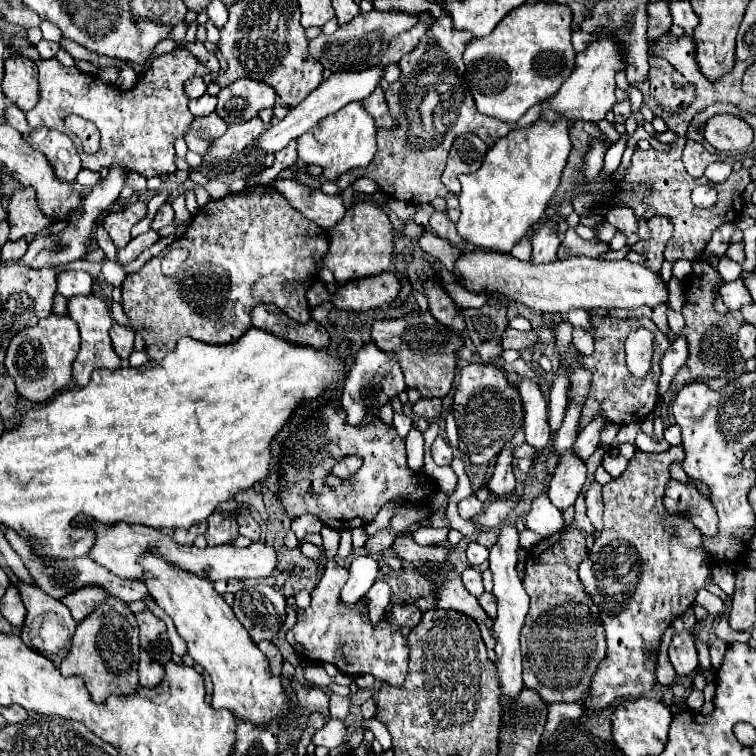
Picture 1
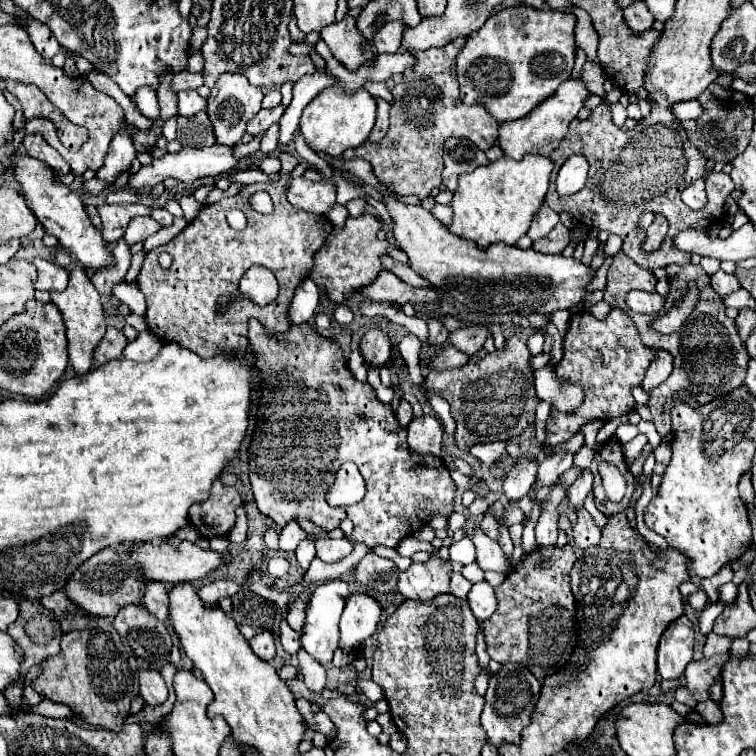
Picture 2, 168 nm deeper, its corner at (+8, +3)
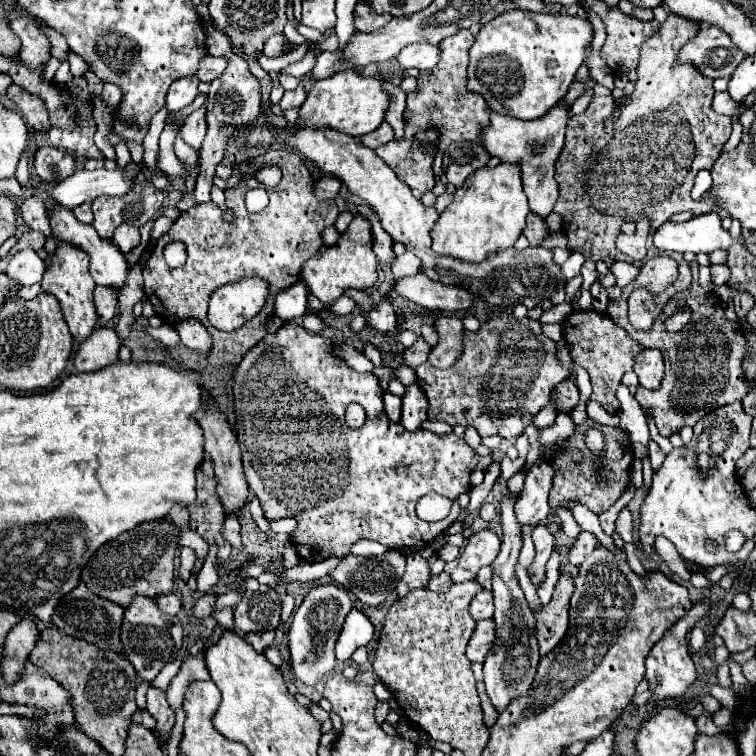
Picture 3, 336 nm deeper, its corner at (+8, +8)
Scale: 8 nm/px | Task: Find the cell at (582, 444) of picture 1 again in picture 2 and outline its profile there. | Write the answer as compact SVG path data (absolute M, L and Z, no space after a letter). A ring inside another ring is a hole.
M555 451L553 455L545 457L539 463L539 471L537 471L537 483L541 487L553 485L561 473L565 473L569 467L573 465L573 453L571 451Z

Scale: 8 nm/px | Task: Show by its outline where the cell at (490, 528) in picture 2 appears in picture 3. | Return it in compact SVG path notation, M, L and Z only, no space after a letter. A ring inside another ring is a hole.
M481 530L467 540L463 554L457 558L457 564L459 564L459 568L465 568L465 570L477 574L479 568L491 566L491 562L495 560L495 556L499 552L499 546L501 546L501 540L497 538L495 532Z

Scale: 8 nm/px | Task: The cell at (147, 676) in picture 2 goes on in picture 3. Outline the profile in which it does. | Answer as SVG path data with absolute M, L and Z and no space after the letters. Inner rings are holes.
M149 688L149 692L147 692L147 708L145 710L157 720L157 726L155 726L157 740L159 740L161 750L165 750L165 744L171 738L171 728L175 724L175 712L167 702L165 692L161 692L157 688Z

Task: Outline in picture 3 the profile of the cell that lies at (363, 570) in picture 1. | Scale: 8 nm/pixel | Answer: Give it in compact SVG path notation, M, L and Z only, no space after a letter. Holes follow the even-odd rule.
M315 586L305 596L303 604L295 610L293 624L289 630L289 660L295 672L295 678L307 686L317 686L321 678L325 678L337 664L335 658L335 642L343 628L345 616L351 612L353 604L343 588L337 586Z

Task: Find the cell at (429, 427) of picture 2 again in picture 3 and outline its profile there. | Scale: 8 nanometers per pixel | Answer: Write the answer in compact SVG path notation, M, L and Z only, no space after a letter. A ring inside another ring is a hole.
M411 384L405 388L405 394L401 396L401 424L415 432L421 422L427 420L427 396L419 388L419 384Z

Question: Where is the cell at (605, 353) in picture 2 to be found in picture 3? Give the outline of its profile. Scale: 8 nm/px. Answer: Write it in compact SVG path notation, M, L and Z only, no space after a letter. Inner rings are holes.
M581 310L569 314L563 322L563 336L573 362L583 366L591 376L591 400L599 402L607 412L617 414L619 400L615 398L615 390L621 384L621 376L633 368L633 356L637 356L637 352L641 352L643 348L629 336L625 336L623 328L613 324L607 314L599 314L595 310Z

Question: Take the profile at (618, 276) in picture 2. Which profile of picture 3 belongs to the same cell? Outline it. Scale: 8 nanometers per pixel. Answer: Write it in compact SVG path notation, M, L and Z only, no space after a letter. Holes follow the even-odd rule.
M657 256L643 264L641 274L623 288L623 296L619 300L611 300L607 314L611 320L621 326L629 336L633 336L635 342L639 342L643 348L657 348L663 354L665 360L665 378L661 382L661 388L657 392L637 392L635 398L639 406L653 416L653 422L661 436L669 438L671 434L679 432L683 426L693 426L697 420L707 416L709 412L733 404L735 400L743 400L745 392L745 380L741 380L741 356L745 356L745 336L741 332L741 326L737 330L735 322L729 322L723 314L723 302L699 286L697 280L697 262L689 262L691 266L691 286L687 292L681 294L683 302L691 308L691 322L677 334L665 332L663 324L665 318L657 318L657 322L647 330L635 330L627 318L627 296L635 288L657 288L659 282L657 276L677 276L677 262L669 256Z

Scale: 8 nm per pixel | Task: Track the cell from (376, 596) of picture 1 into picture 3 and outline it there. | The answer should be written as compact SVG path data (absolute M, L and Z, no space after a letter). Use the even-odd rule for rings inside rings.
M351 610L349 616L345 618L341 636L337 640L337 660L339 662L347 662L351 658L351 654L359 648L359 646L367 646L369 640L373 638L373 624L369 622L369 618L359 612L359 610Z

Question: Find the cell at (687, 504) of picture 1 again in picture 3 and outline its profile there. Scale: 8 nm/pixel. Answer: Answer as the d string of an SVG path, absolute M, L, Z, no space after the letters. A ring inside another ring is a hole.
M649 440L649 458L651 458L651 468L653 470L657 470L665 460L665 452L653 440Z

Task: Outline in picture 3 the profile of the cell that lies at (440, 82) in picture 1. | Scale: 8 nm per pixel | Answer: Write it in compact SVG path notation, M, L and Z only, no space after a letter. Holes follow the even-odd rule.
M459 30L455 36L441 42L441 60L437 68L421 72L417 92L407 96L405 136L401 140L391 140L385 144L385 148L375 150L395 170L399 180L411 188L417 200L421 200L421 196L435 186L435 174L431 168L435 152L445 150L451 142L459 140L477 142L477 134L489 120L491 108L485 104L483 96L467 90L467 64L473 42L475 36L471 30Z

